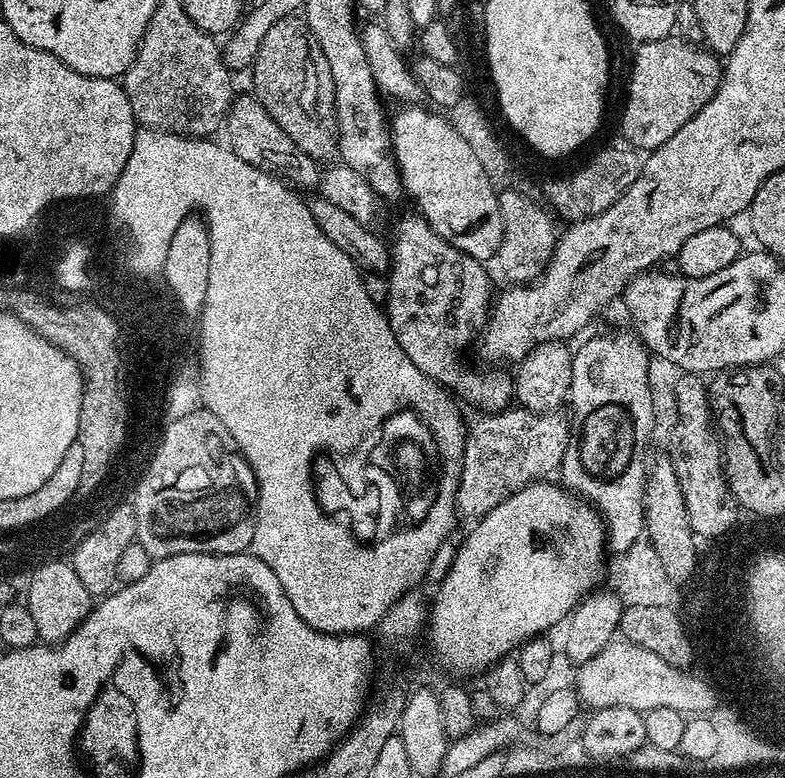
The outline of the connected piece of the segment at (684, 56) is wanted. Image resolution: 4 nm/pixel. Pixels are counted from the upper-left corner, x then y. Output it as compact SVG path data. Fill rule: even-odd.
M680 34L641 40L635 48L632 69L628 72L628 97L620 116L620 132L633 149L655 150L674 138L674 134L714 98L722 79L722 60L707 47L692 43Z

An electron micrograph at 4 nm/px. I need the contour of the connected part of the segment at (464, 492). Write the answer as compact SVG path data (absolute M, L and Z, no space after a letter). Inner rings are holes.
M519 406L509 407L503 412L484 414L480 420L471 421L466 438L466 450L462 460L462 474L456 495L456 506L461 517L484 516L494 506L498 506L506 498L510 498L527 484L540 482L545 479L547 472L555 473L559 469L562 458L566 454L566 446L570 443L570 424L555 411L532 412L529 408Z

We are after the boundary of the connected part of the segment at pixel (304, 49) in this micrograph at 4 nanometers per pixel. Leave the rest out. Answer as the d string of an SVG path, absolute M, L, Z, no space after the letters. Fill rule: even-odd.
M289 16L270 26L269 33L262 38L251 70L253 95L266 107L274 122L317 163L335 161L339 157L339 136L333 74L307 23L301 17Z

